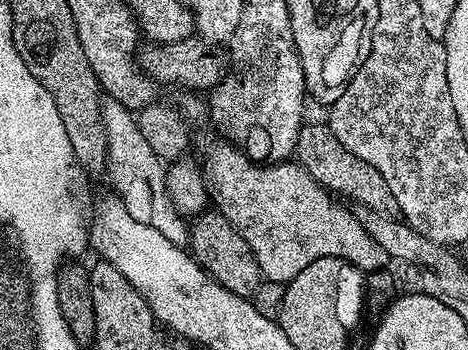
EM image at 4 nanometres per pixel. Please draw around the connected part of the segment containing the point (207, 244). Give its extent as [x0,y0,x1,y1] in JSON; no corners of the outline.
[188,210,264,298]

